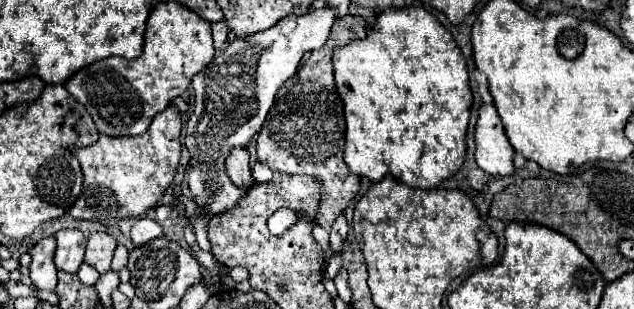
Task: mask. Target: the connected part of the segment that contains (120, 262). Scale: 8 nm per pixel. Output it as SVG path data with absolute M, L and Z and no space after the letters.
M118 245L112 259L112 271L122 271L128 265L128 249L124 245Z

